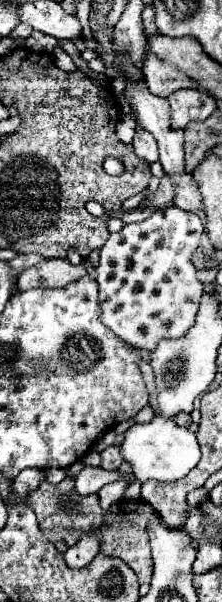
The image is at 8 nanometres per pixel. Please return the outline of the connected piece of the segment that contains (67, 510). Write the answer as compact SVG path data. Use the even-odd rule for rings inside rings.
M63 479L59 485L51 485L47 481L41 483L41 487L31 493L27 499L31 509L37 515L41 533L63 553L71 545L79 541L81 535L95 531L101 537L101 553L123 559L139 577L141 583L151 583L153 575L153 559L151 559L151 545L147 537L147 523L151 515L155 515L155 509L151 509L149 503L143 499L137 499L135 503L115 503L111 511L103 511L99 507L97 495L77 495L73 489L73 479Z

